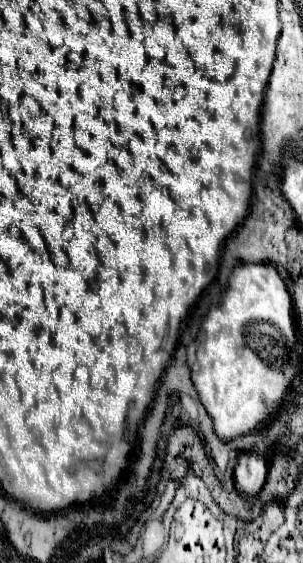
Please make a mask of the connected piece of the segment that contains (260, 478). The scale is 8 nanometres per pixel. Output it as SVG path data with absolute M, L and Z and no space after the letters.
M243 452L235 466L235 488L249 502L255 500L267 478L267 460L259 454Z

